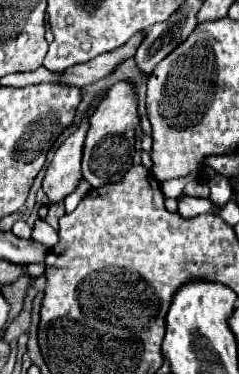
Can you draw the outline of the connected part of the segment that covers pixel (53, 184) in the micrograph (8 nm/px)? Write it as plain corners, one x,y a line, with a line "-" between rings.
95,107
89,111
87,119
79,125
79,129
55,151
55,157
47,167
43,191
49,197
49,203
61,203
81,183
81,153
85,133
89,129
89,117
93,115
93,111

